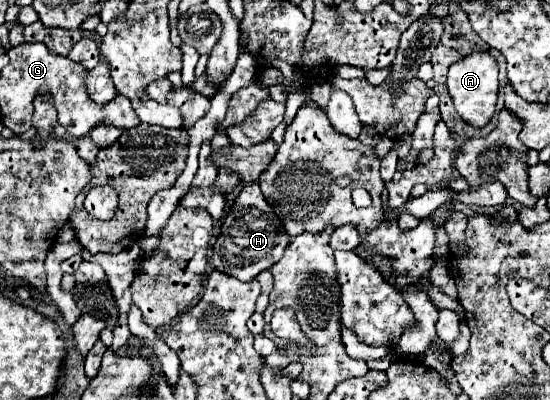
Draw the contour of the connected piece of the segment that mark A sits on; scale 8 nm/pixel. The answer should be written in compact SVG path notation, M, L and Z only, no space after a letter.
M470 54L458 62L454 62L448 70L448 90L454 100L456 112L462 116L464 122L470 126L486 126L496 110L496 96L498 96L498 62L486 54Z

